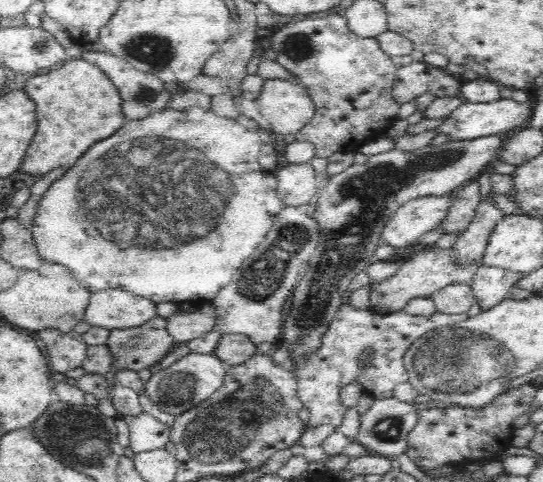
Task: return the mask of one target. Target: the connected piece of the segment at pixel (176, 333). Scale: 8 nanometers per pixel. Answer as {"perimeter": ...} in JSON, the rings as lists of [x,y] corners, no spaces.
{"perimeter":[[[212,301],[199,304],[194,313],[178,312],[167,318],[166,330],[176,344],[198,340],[204,334],[218,333],[217,315]]]}

